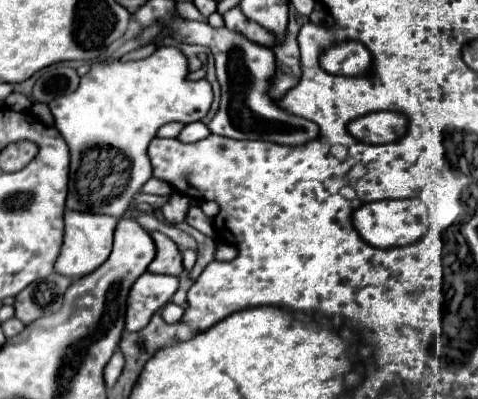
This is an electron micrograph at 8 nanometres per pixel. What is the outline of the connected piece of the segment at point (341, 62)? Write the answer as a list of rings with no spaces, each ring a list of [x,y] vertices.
[[[343,41],[327,47],[319,63],[331,75],[363,75],[371,67],[371,53],[359,41]]]

